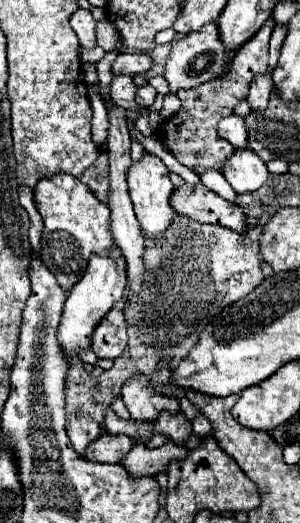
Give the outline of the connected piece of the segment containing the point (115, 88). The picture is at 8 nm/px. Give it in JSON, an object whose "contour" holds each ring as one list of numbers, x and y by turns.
{"contour":[[118,76,112,80,110,98,114,104,128,108,128,110,138,110,136,102,134,102,134,94,136,94,136,86,130,76]]}

